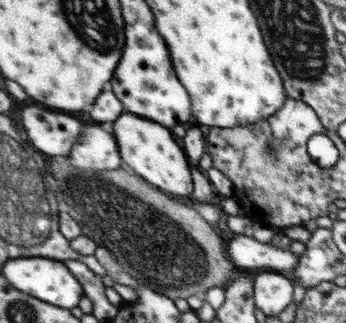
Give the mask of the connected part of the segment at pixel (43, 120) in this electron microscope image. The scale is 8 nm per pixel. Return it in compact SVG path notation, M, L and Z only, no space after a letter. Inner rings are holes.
M35 106L16 110L31 144L45 152L49 159L54 156L69 156L75 142L81 138L83 124L71 116L53 114Z

